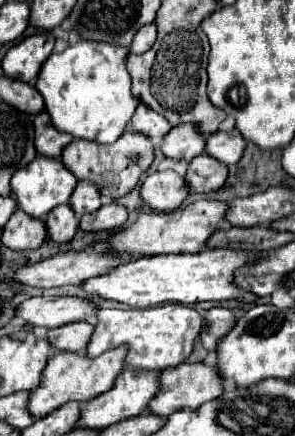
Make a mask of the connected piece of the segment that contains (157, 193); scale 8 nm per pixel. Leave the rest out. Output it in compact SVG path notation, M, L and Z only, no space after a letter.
M157 171L141 187L141 197L155 211L173 211L189 195L189 183L175 171Z

